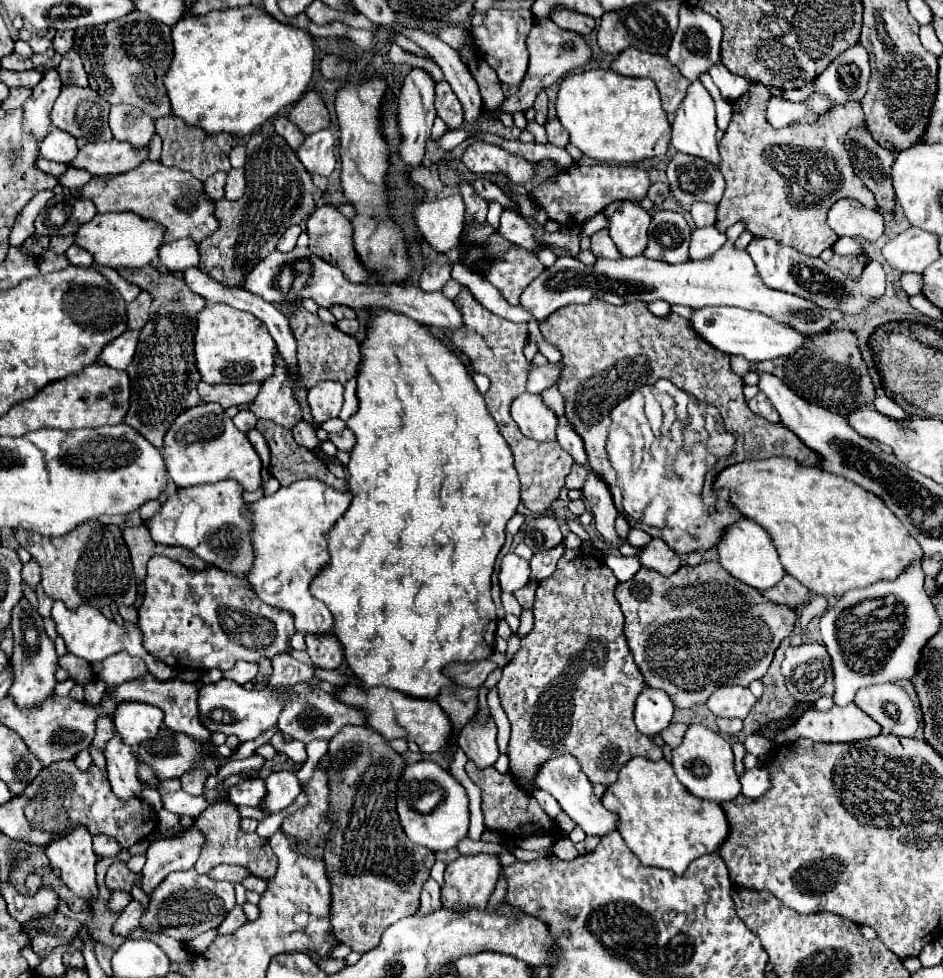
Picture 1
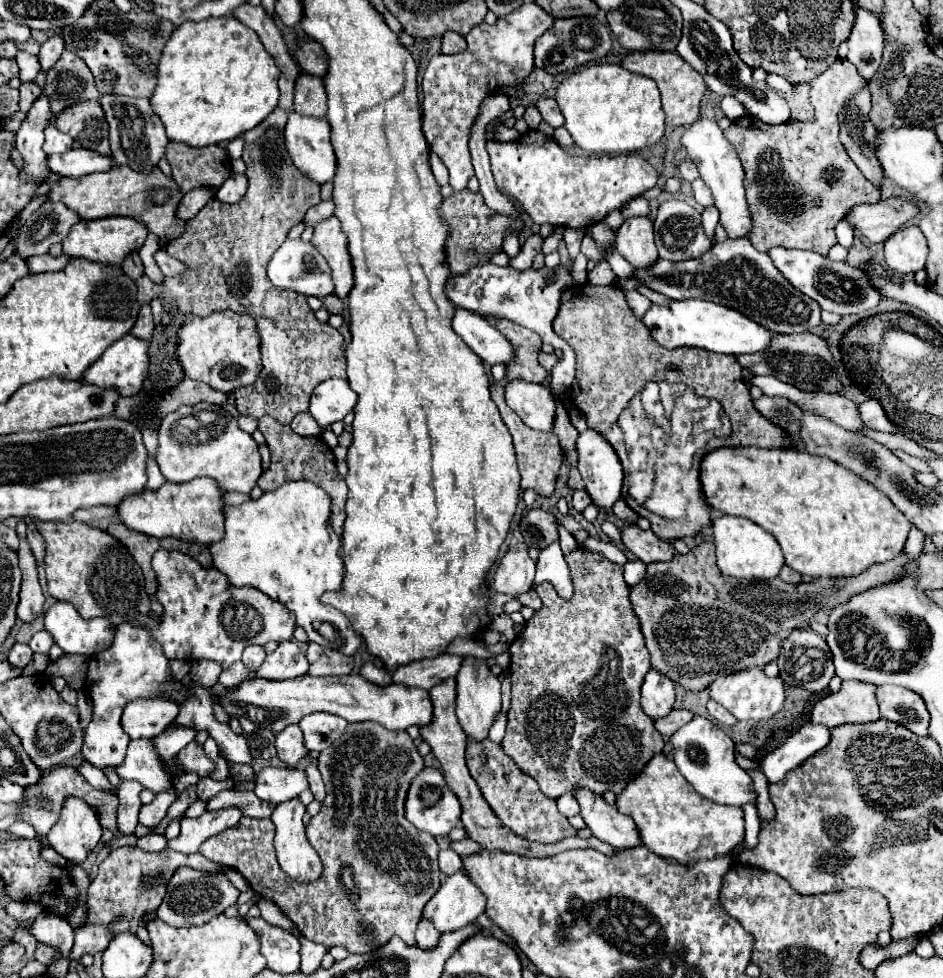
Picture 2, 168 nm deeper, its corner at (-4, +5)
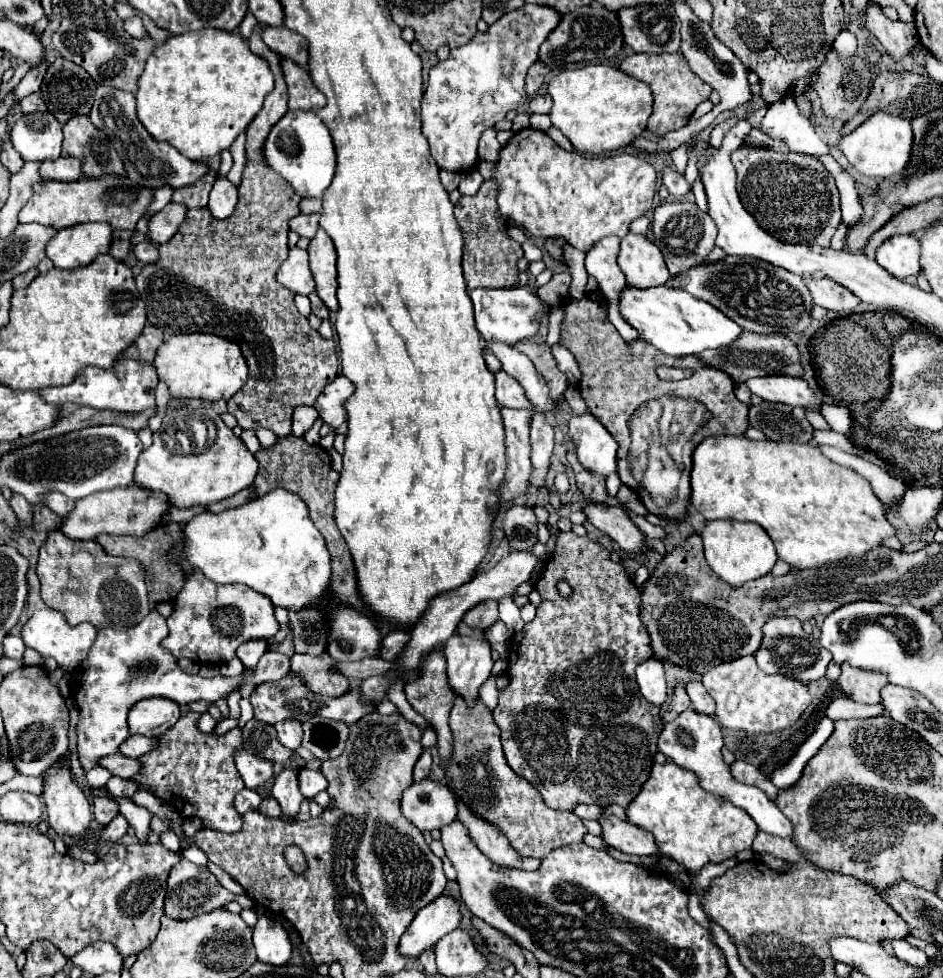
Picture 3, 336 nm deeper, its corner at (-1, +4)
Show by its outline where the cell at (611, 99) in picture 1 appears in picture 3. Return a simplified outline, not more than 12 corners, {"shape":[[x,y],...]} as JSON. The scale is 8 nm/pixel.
{"shape":[[605,64],[549,81],[551,123],[583,155],[627,147],[649,85]]}

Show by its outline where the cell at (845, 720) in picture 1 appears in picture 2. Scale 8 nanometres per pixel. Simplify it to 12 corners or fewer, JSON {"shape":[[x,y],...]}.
{"shape":[[842,682],[816,702],[812,724],[880,720],[876,686]]}

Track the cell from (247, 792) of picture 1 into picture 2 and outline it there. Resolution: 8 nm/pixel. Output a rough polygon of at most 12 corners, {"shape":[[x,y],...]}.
{"shape":[[266,766],[254,794],[280,804],[308,790],[304,770]]}

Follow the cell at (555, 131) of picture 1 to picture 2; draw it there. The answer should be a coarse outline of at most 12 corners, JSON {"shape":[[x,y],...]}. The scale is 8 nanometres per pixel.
{"shape":[[554,98],[536,102],[542,118],[552,128],[564,124],[564,116]]}

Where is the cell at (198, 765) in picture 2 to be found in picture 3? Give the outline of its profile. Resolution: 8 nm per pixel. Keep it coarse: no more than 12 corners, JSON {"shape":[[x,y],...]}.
{"shape":[[185,713],[131,777],[183,817],[241,829],[241,729]]}

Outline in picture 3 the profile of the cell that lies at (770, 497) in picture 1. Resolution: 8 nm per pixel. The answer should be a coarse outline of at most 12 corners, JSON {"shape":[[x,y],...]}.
{"shape":[[711,435],[689,501],[809,569],[895,535],[815,443]]}

